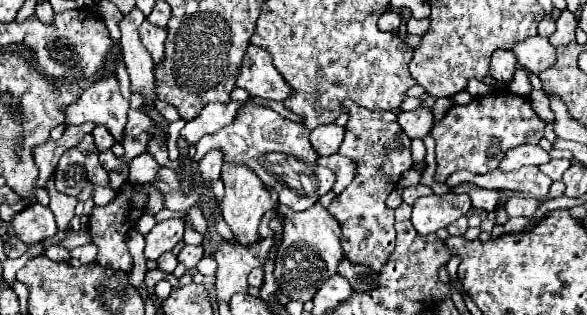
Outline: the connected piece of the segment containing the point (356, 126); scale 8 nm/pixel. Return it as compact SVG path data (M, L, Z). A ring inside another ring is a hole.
M344 99L342 107L348 113L346 137L340 145L340 155L346 155L358 163L358 173L348 189L344 189L328 207L342 227L340 245L344 255L358 265L366 265L372 271L380 271L388 255L394 251L394 211L386 207L386 197L394 191L400 175L412 167L410 139L400 129L394 111L368 111L356 107L350 99Z

